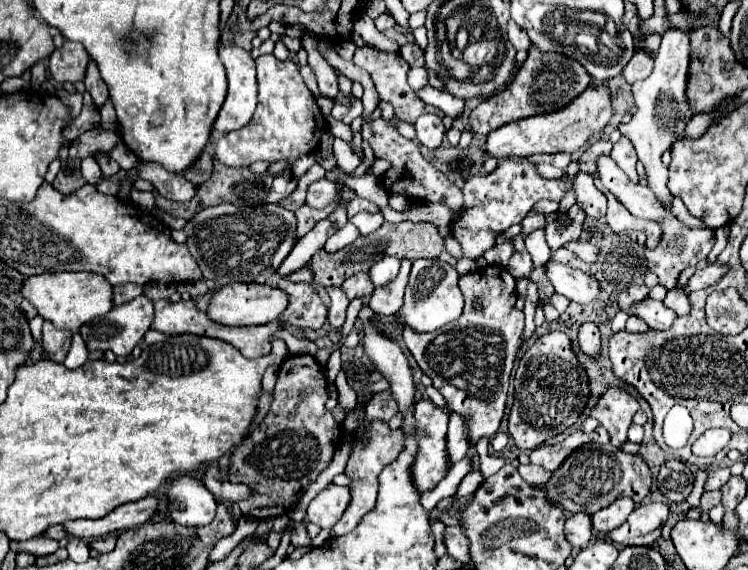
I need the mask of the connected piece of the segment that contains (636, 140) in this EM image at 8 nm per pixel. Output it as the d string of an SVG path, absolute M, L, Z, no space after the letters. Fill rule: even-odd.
M705 9L705 13L701 13L701 15L693 15L687 11L685 15L689 17L687 27L671 27L669 31L665 31L661 47L659 47L659 55L655 59L653 73L643 81L633 83L633 97L635 97L637 111L629 123L619 125L621 135L633 143L637 157L645 167L649 189L653 189L653 193L657 193L657 199L661 201L661 205L665 205L665 209L669 209L669 213L671 213L673 195L667 189L667 167L661 163L661 155L665 151L669 151L671 145L685 133L687 123L693 117L693 111L689 109L689 101L687 101L689 33L695 29L695 25L691 25L691 21L707 19L707 21L717 23L721 17L721 9Z

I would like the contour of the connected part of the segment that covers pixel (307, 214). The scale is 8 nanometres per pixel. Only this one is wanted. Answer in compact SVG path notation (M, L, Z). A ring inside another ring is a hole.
M331 203L331 205L325 207L325 209L313 209L313 207L301 207L301 209L297 209L297 213L295 213L295 215L297 215L297 221L299 221L297 237L303 237L307 231L311 231L313 225L315 225L317 221L325 219L335 207L337 207L337 205Z

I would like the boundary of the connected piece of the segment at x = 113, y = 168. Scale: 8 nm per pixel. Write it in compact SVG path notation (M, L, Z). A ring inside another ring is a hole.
M97 153L95 159L97 159L97 163L101 165L101 171L103 171L105 177L113 177L113 175L117 175L117 173L121 171L118 163L112 159L107 159L103 153Z

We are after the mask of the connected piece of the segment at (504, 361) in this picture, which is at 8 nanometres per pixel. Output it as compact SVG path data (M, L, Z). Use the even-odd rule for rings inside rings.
M487 265L475 273L467 273L459 278L459 288L464 297L464 309L455 323L449 323L433 333L413 333L413 327L405 327L403 339L417 365L433 379L433 387L445 397L447 409L451 413L461 413L465 417L465 431L469 433L469 449L475 453L477 441L481 437L493 437L503 419L509 375L515 361L515 351L519 347L523 335L523 311L515 309L517 293L515 293L515 277L505 267ZM473 299L481 299L481 311L475 313Z

